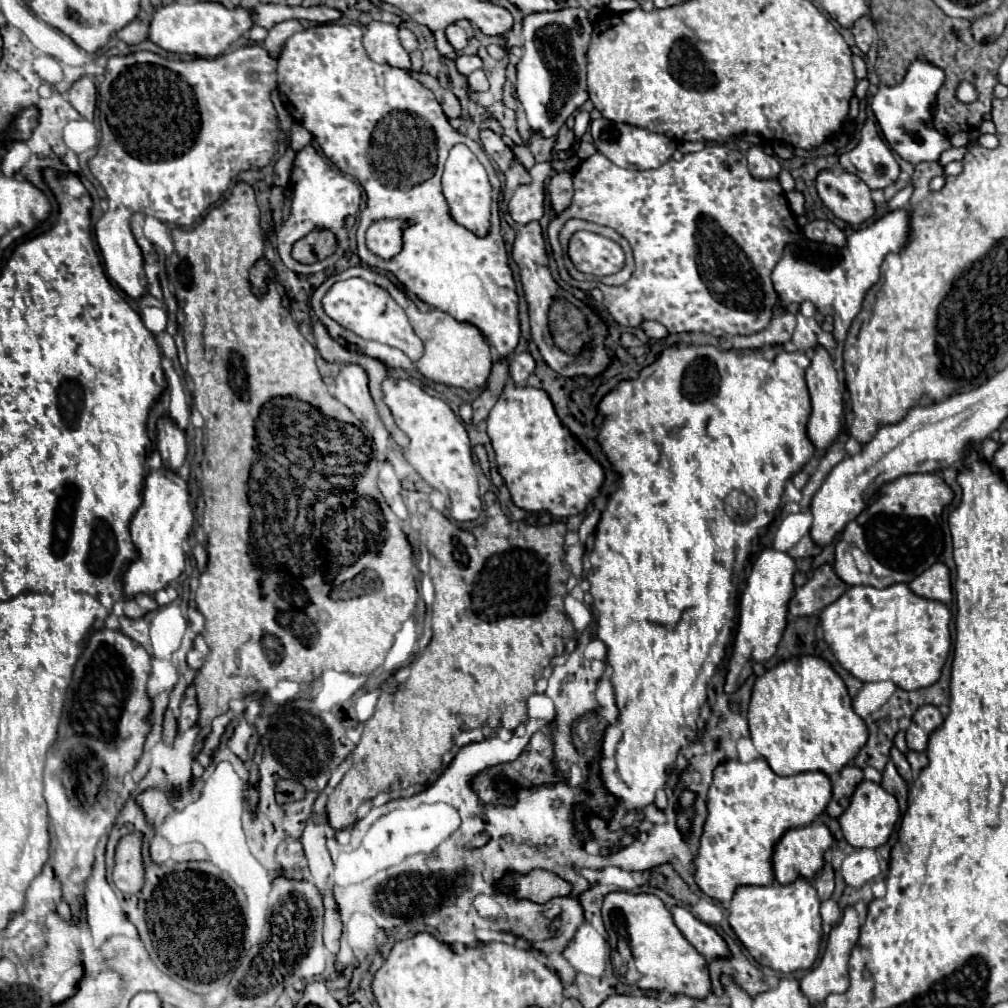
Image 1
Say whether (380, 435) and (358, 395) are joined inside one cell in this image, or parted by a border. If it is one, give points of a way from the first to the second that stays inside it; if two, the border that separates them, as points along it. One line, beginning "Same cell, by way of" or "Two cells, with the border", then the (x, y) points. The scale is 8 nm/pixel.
Same cell, by way of (369, 415)

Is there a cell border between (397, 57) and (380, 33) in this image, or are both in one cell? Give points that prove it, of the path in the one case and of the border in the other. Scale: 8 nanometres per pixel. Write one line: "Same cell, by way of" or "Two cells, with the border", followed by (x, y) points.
Same cell, by way of (388, 38)

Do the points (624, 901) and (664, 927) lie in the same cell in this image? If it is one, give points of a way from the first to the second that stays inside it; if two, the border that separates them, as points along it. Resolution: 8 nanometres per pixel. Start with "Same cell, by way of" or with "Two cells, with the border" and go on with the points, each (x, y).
Same cell, by way of (643, 923)

